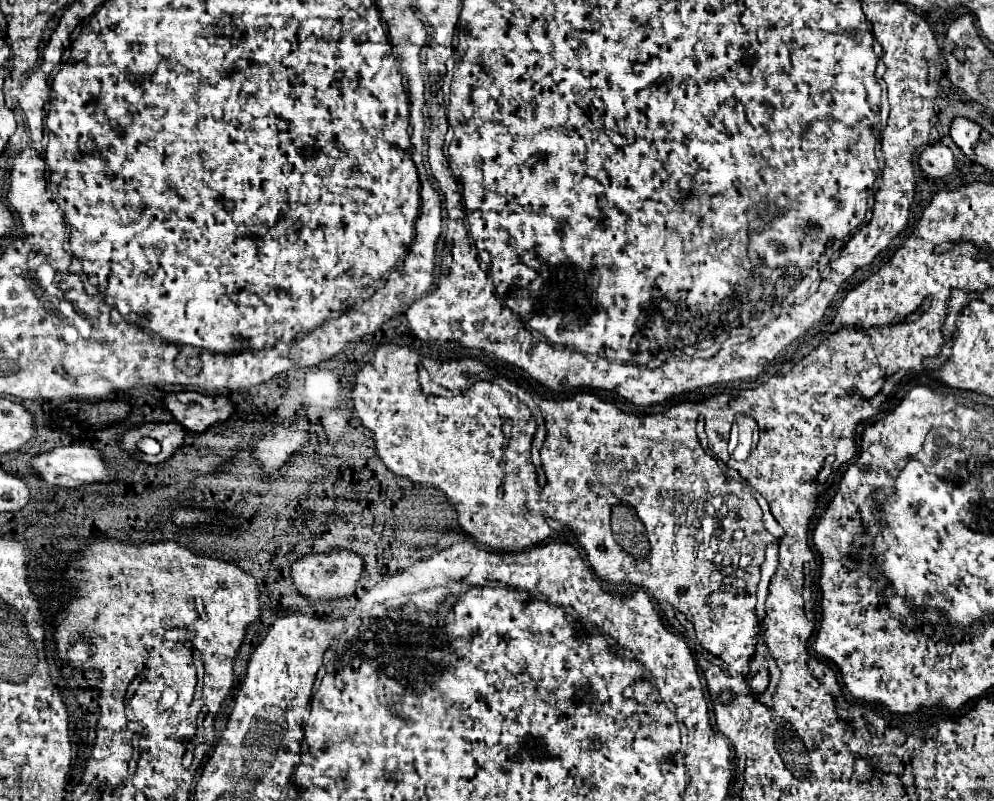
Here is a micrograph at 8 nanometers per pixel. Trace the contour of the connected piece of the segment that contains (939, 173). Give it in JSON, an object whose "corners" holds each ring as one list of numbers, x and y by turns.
{"corners":[[930,145,920,153,918,165,928,177,944,177,954,169,954,155,946,145]]}

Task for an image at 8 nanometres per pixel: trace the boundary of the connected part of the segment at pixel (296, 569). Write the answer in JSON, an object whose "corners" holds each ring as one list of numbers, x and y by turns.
{"corners":[[332,551,328,555,306,555,292,565,294,587,310,603,334,601,334,599,352,595,360,575,362,575,362,557,358,557,356,553,346,553,346,551]]}

